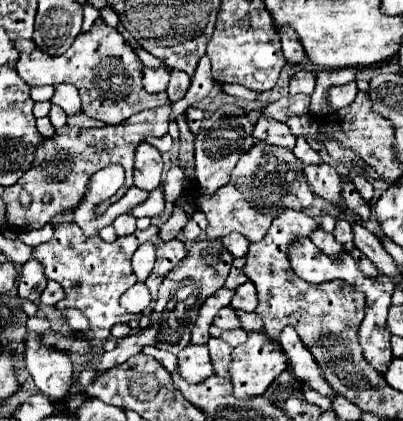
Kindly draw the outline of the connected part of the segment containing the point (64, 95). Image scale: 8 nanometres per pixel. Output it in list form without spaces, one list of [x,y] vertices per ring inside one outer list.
[[[60,84],[54,86],[54,96],[50,100],[52,104],[60,106],[68,116],[74,116],[80,112],[80,98],[78,98],[78,90],[72,84]]]

